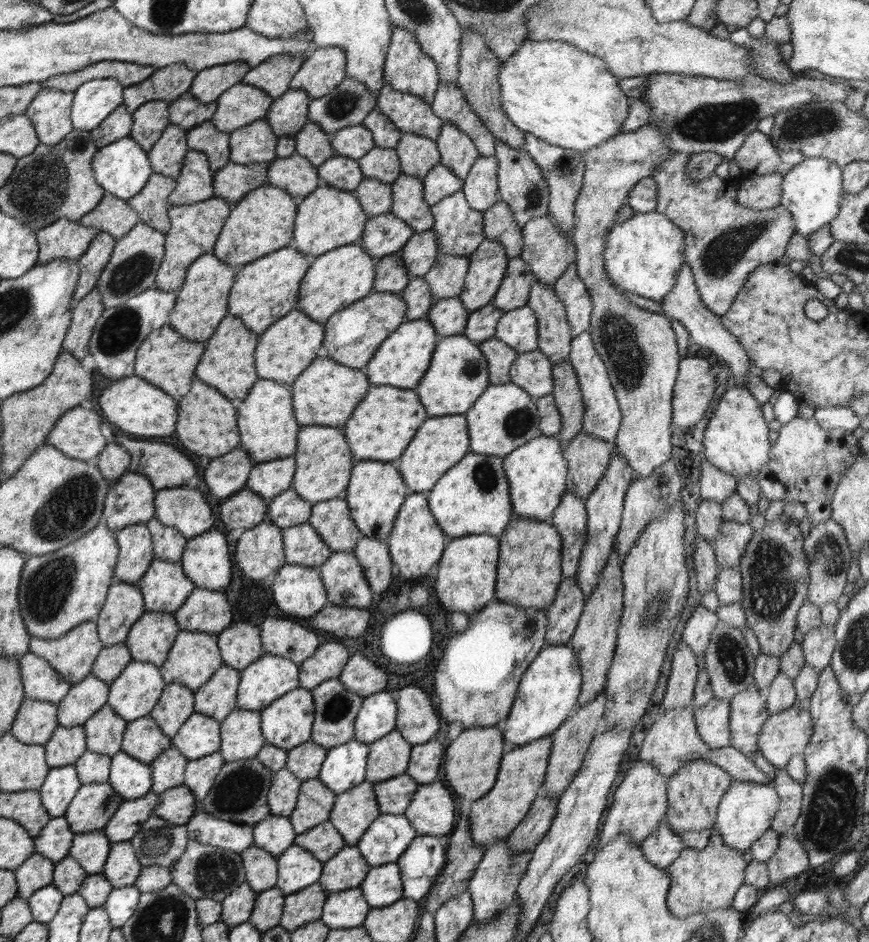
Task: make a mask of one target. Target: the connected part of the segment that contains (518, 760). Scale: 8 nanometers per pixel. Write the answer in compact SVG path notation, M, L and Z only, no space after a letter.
M548 736L504 752L494 786L482 798L465 804L474 844L488 849L494 843L508 838L525 818L538 796L539 788L543 786L551 746L552 739Z

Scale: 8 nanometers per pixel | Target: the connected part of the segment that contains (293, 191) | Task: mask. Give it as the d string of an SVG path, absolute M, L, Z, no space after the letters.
M295 152L289 157L271 161L266 184L285 190L292 199L299 202L314 192L322 182L319 180L317 167Z

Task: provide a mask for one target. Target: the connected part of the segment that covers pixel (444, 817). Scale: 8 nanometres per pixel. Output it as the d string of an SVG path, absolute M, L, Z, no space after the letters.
M443 782L418 785L406 812L418 835L449 836L454 828L454 794Z

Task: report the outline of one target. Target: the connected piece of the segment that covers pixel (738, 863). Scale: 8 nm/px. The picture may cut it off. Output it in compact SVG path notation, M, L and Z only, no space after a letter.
M715 828L704 850L685 847L678 858L665 868L670 877L666 906L674 916L681 919L697 912L731 907L736 891L745 882L746 865L743 853L726 846Z

